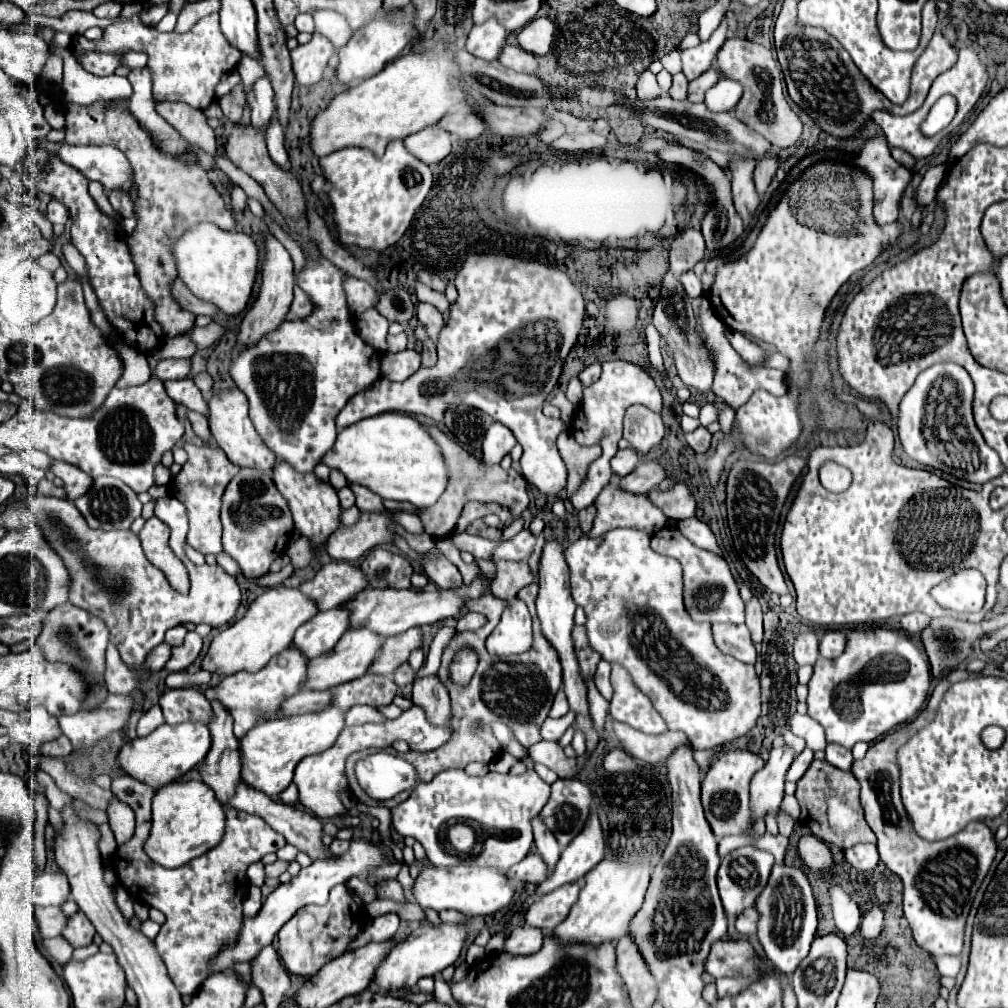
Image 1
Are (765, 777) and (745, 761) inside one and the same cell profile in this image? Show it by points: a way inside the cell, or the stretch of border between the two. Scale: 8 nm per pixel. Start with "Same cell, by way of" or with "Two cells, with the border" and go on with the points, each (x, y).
Two cells, with the border (752, 824), (749, 793), (750, 782), (754, 774), (765, 766), (765, 761)

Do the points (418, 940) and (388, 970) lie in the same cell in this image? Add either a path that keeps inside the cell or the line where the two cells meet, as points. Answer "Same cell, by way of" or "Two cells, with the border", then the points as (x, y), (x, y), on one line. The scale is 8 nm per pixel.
Same cell, by way of (391, 970)

